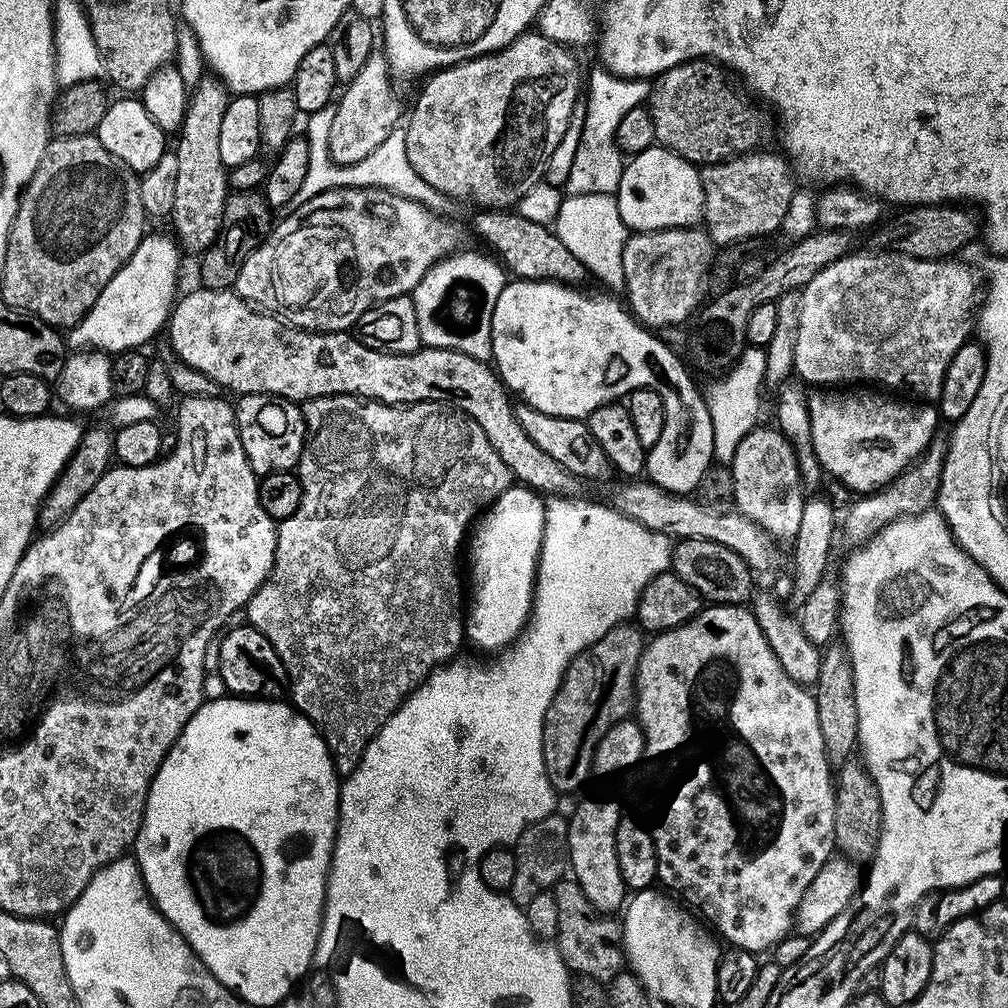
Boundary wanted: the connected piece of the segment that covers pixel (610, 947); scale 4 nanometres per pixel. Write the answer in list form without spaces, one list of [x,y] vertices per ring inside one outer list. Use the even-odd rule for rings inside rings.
[[[575,878],[559,880],[550,891],[558,906],[558,928],[554,943],[560,950],[564,965],[576,976],[589,976],[605,982],[612,981],[619,972],[625,971],[626,953],[621,921],[615,915],[599,912],[586,898]]]

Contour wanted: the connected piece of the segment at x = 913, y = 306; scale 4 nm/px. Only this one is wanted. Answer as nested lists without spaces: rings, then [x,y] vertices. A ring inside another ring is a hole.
[[[872,250],[869,253],[869,256],[849,254],[840,260],[835,260],[833,264],[826,266],[826,270],[814,274],[814,278],[810,278],[810,282],[804,285],[799,293],[798,342],[794,342],[795,375],[808,386],[811,384],[816,384],[812,386],[879,386],[881,389],[895,390],[897,393],[907,394],[909,397],[919,398],[924,402],[935,402],[940,396],[942,378],[946,374],[946,366],[950,366],[950,358],[954,358],[958,346],[969,343],[971,336],[968,335],[971,332],[973,335],[974,332],[974,309],[978,304],[978,296],[976,300],[977,269],[963,264],[960,258],[919,260],[891,250]]]

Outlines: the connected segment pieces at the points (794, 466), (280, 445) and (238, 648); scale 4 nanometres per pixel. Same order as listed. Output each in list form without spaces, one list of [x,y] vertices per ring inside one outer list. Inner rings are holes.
[[[771,427],[752,428],[750,434],[746,434],[746,438],[742,438],[742,442],[738,442],[738,450],[734,450],[734,458],[730,467],[734,478],[735,511],[739,512],[741,516],[750,518],[750,522],[762,526],[762,530],[766,530],[766,534],[773,536],[777,542],[785,542],[784,540],[792,542],[795,541],[798,534],[798,525],[802,523],[806,489],[800,480],[798,462],[790,442],[782,435],[779,427]]]
[[[244,394],[235,401],[236,425],[242,438],[242,450],[246,450],[246,458],[255,470],[257,477],[271,472],[290,472],[300,463],[300,455],[304,449],[304,414],[299,403],[284,400],[281,396],[267,394]]]
[[[247,622],[231,628],[218,640],[218,649],[221,652],[218,679],[228,687],[225,689],[231,695],[243,696],[249,700],[281,699],[289,691],[288,671],[286,666],[282,666],[282,658],[278,658],[274,646],[270,646],[268,639]]]

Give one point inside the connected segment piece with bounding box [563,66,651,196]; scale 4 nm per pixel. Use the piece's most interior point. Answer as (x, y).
(598, 165)

